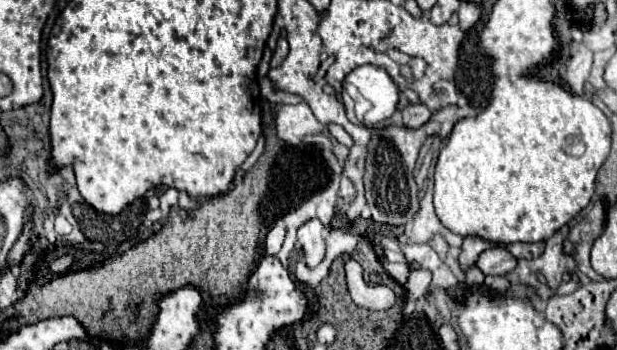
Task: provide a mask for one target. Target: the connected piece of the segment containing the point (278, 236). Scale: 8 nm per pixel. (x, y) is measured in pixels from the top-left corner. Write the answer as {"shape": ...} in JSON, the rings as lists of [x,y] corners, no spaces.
{"shape":[[[278,219],[269,229],[265,239],[265,254],[275,256],[284,243],[286,235],[286,225],[282,219]]]}

